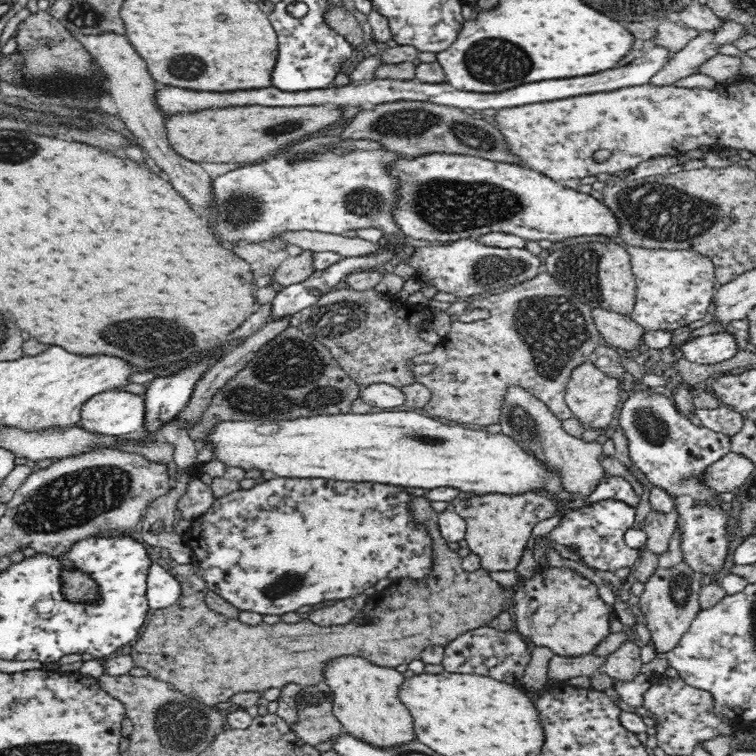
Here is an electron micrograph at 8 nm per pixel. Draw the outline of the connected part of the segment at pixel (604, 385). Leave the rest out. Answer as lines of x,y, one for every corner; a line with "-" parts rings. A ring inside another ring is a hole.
590,362
582,363
572,370
571,378
565,388
565,403
572,416
582,425
584,430
611,430
610,422
614,420
614,411
620,405
620,382
610,378
598,370

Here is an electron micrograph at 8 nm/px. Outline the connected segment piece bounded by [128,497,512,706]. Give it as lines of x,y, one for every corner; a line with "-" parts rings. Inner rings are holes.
417,498
413,499
411,503
412,513
417,518
417,522
423,522
425,526
427,526
428,531
430,532
432,538
432,549
434,552
434,565
433,570
430,571
430,576
426,578
426,580
422,580
422,582
411,582
411,580
400,580
396,583
392,583
386,589
382,589
381,591
377,591
376,594
370,595
367,597
366,604
364,608
362,608
362,612
358,614
358,616
354,616
353,622
350,622
346,625
341,626
319,626
311,622
309,618
303,616
301,621
294,622
294,624
285,624
284,622
278,622
277,624
266,624
266,622
260,622
259,624
254,624
254,626
250,626
250,624
244,624
244,622
240,622
239,619
236,618
228,618
227,615
222,615
212,611
206,607
206,603
204,603
204,596
206,592
209,590
204,577
201,575
203,572
196,564
186,564
185,566
176,566
176,568
170,568
170,576
174,578
174,580
178,581
180,585
180,596
173,602
172,605
167,606
166,608
159,608
152,610
152,616
150,616
150,620
146,622
146,626
142,628
142,632
138,636
138,640
134,641
134,644
130,648
130,652
128,654
133,658
133,663
136,668
144,668
144,670
148,670
148,674
152,678
156,678
161,680
162,682
167,682
171,684
180,694
187,696
188,698
196,698
204,704
213,706
213,704
218,704
218,702
228,701
230,697
234,696
238,693
244,692
260,692
262,693
268,688
280,688
282,685
288,683
294,683
297,685
305,686
314,686
318,683
323,682
323,678
321,674
321,666
324,661
328,659
337,657
337,656
346,656
346,655
354,655
357,657
366,658
372,663
383,666
390,667
395,669
396,666
400,666
400,664
410,664
414,658
419,658
420,653
427,647
432,645
444,645
446,646
452,640
455,640
460,634
464,634
468,632
468,630
474,630
474,628
480,628
482,626
486,626
487,621
492,619
493,617
502,610
502,608
506,608
506,610
512,609
512,591
511,588
505,587
505,590
502,591
500,589
500,584
492,581
490,577
488,577
488,571
484,569
474,570
474,572
467,572
463,569
463,559
462,554
457,554
456,550
451,550
450,546
448,546
448,541
446,538
441,536
441,531
438,525
438,520
440,513
436,512
434,508
431,506
431,501
427,498

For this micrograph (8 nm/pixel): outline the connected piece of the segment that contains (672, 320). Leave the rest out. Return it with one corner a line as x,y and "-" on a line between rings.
626,246
631,256
631,271
635,278
635,306
629,315
646,331
684,327
704,318
715,297
716,271
710,257
680,247
672,249
632,248

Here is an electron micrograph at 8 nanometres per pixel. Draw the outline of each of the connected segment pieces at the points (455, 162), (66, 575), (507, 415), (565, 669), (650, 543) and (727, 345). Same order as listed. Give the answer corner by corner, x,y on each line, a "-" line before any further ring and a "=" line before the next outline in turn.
436,153
402,158
390,166
390,173
400,179
400,202
394,210
400,235
428,240
431,244
451,243
461,238
478,239
489,232
514,234
525,241
536,242
564,242
576,236
616,238
620,232
618,217
600,198
566,187
530,167
491,162
474,156
=
62,568
59,572
61,593
66,602
98,602
102,598
100,586
88,573
73,568
=
517,386
506,391
508,394
502,404
499,422
501,433
512,438
525,454
532,454
539,466
553,472
559,480
559,488
570,494
572,500
588,499
604,478
605,471
597,459
602,453
602,441
584,443
578,437
570,436
561,427
561,420
558,420
543,402
=
555,654
547,662
547,680
561,681
576,676
588,676
599,672
603,659
591,654
567,657
=
652,509
641,523
639,529
646,533
646,542
643,548
656,555
668,550
669,540
679,524
678,512
661,512
=
724,333
689,337
680,346
682,356
696,364
718,364
737,353
734,339

